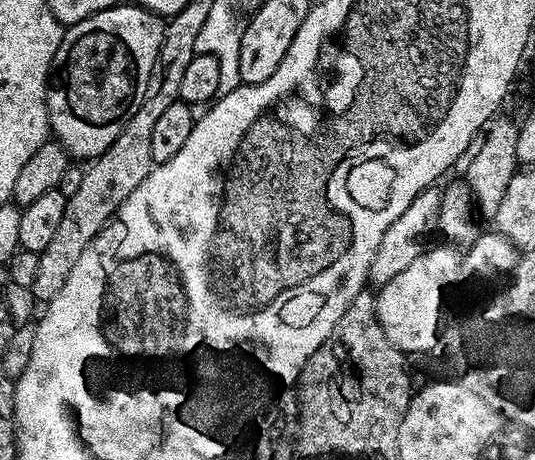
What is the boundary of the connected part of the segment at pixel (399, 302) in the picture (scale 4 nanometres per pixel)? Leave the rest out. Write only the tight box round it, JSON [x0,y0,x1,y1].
[376,245,462,355]

